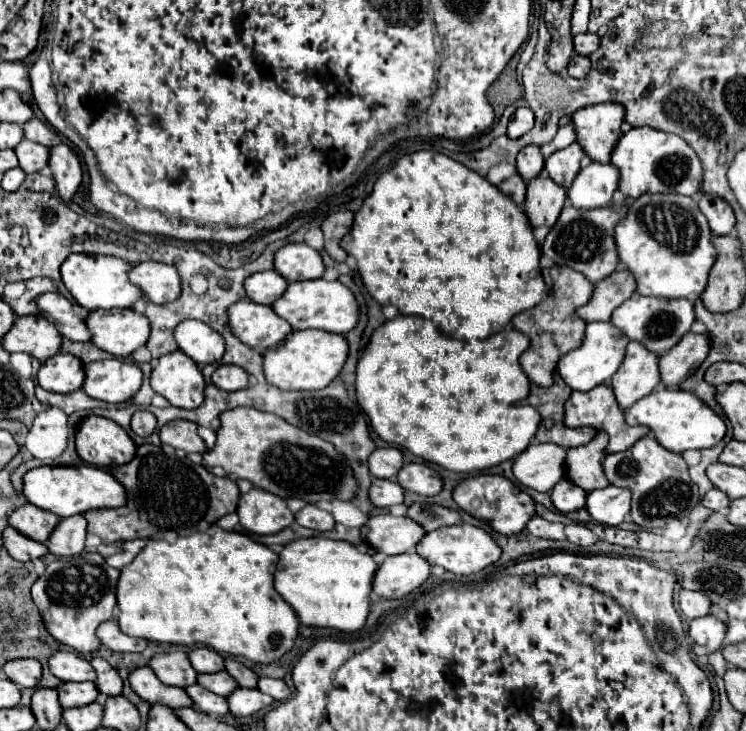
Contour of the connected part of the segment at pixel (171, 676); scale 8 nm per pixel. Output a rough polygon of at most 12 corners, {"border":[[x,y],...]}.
{"border":[[185,652],[157,654],[149,666],[161,682],[187,688],[197,672]]}

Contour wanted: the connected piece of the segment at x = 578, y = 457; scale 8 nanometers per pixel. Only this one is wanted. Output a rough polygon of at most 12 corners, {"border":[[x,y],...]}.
{"border":[[607,434],[567,450],[567,478],[593,492],[609,484],[601,468]]}

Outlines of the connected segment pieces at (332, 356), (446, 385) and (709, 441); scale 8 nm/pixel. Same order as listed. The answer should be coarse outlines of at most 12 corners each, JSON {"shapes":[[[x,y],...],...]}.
{"shapes":[[[295,330],[263,352],[281,390],[325,388],[341,370],[345,336]],[[373,332],[357,402],[381,440],[451,472],[521,454],[529,340]],[[657,388],[625,410],[667,450],[703,450],[725,422],[697,396]]]}

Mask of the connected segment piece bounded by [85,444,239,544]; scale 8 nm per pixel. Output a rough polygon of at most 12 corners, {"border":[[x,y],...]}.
{"border":[[161,446],[109,472],[121,508],[85,514],[103,544],[215,524],[239,488]]}

